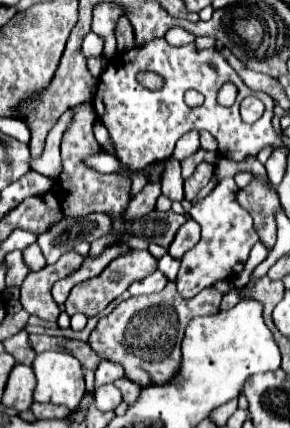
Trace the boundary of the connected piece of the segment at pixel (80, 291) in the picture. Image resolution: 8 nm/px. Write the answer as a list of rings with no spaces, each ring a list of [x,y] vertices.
[[[129,250],[129,252],[121,254],[121,256],[117,256],[99,276],[89,278],[89,280],[77,284],[71,290],[71,294],[69,294],[67,302],[65,302],[65,312],[69,316],[73,316],[77,312],[83,312],[89,318],[91,316],[97,316],[101,310],[107,308],[109,302],[113,302],[117,296],[121,296],[135,280],[141,280],[141,278],[149,276],[155,270],[157,270],[157,260],[147,250]]]

